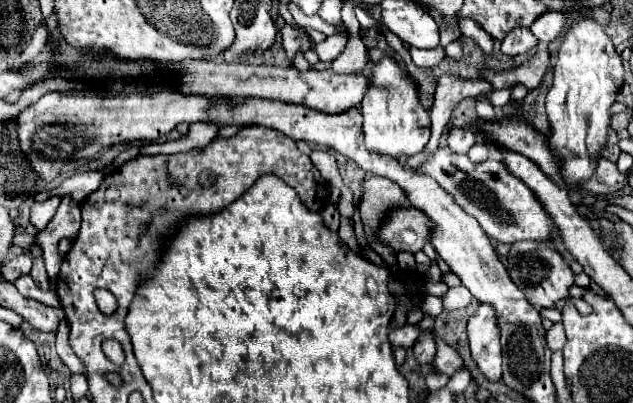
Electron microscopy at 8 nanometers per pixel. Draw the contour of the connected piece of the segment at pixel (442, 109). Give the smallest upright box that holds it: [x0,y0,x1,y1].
[405,73,493,170]

